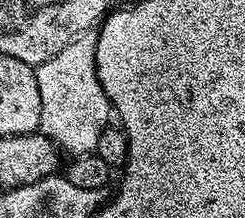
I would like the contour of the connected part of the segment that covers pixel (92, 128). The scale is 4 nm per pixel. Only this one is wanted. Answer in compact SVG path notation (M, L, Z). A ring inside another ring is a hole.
M90 30L76 36L47 62L36 65L39 102L41 103L40 133L70 157L88 156L98 151L97 143L111 120L111 105L97 77L95 46L97 32Z

